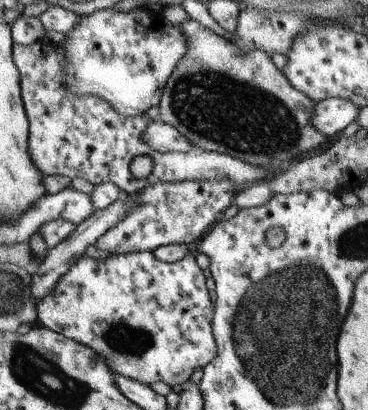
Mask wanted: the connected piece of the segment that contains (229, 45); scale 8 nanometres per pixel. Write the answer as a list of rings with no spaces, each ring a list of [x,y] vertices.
[[[191,18],[178,24],[178,28],[186,38],[186,48],[161,90],[157,119],[174,127],[196,149],[225,154],[274,170],[281,165],[285,167],[305,153],[317,149],[321,143],[329,141],[310,124],[314,103],[289,85],[265,52],[247,50],[240,54],[233,42],[216,35]]]

